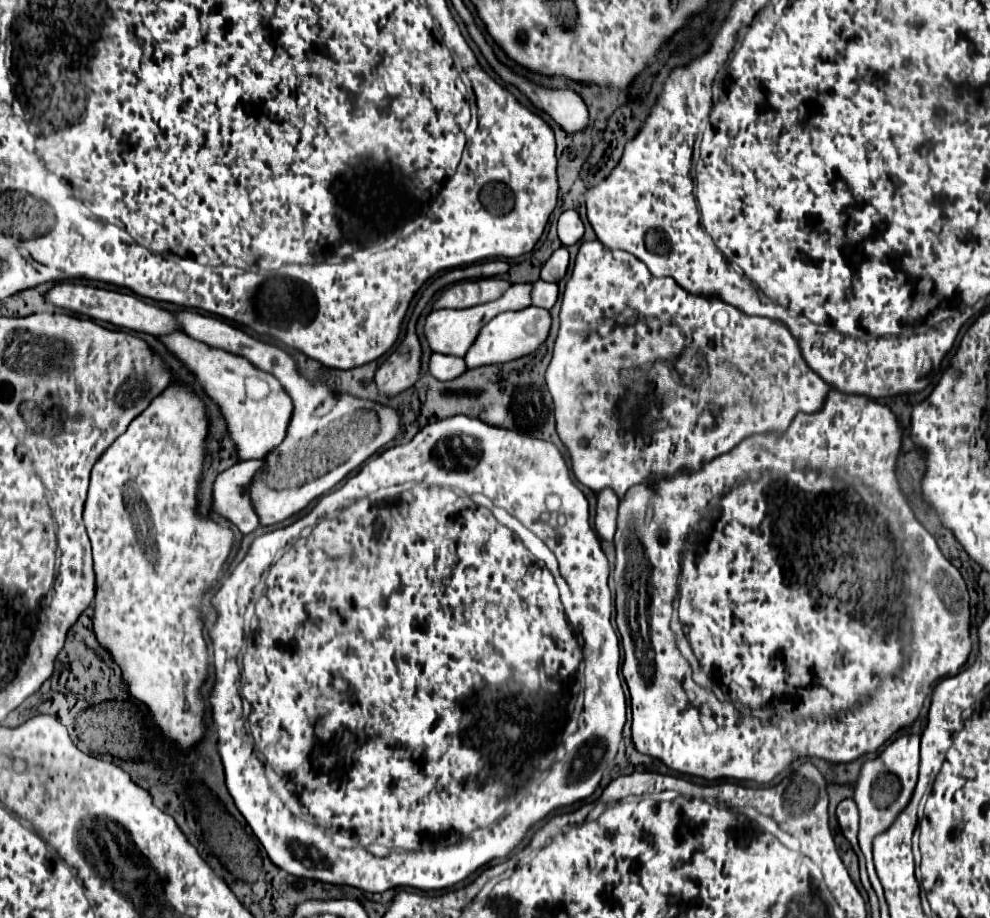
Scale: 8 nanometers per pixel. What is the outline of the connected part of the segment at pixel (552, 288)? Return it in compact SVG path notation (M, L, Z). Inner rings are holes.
M535 281L533 291L531 291L531 303L535 307L551 309L557 301L557 283L545 283L545 281Z

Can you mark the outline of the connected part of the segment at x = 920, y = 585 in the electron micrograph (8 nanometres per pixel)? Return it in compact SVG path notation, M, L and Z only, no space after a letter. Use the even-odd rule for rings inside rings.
M831 389L829 399L825 401L825 407L821 409L821 413L815 413L815 415L797 413L797 417L793 419L793 425L789 425L785 435L775 437L771 433L771 435L747 437L733 451L719 455L717 459L705 463L701 467L701 471L697 471L697 473L687 473L687 475L681 473L677 477L665 479L657 485L657 489L637 485L625 495L625 499L619 505L619 519L617 519L617 533L615 533L617 559L615 559L613 579L615 579L615 609L617 609L615 621L617 621L617 629L621 633L621 643L623 643L625 653L621 673L627 681L627 687L631 693L633 743L635 743L637 751L661 759L669 769L675 769L675 771L687 773L687 775L705 777L709 781L731 777L731 779L747 779L747 781L755 781L755 783L769 783L777 773L785 771L791 765L791 761L797 757L821 757L831 763L849 763L865 753L877 751L897 729L911 725L919 717L919 711L925 701L925 693L929 695L939 679L959 673L959 669L963 667L963 663L967 661L967 657L971 653L967 587L965 587L961 573L946 557L943 557L937 540L925 528L923 529L923 523L917 520L905 495L901 495L901 491L899 491L899 483L895 477L895 461L897 461L899 449L901 449L901 429L889 407L879 405L877 401L863 397L863 395L849 395L849 393ZM823 447L827 447L825 457L823 457ZM839 467L843 467L843 479L837 479L833 475L835 469L839 469ZM717 499L719 499L719 519L715 519L715 521L709 519L709 515L711 515L711 511L709 511L707 519L701 525L699 521L703 519L705 507L709 505L709 501L717 501ZM677 567L681 569L681 577L679 577L681 611L679 611L679 615L681 615L683 631L685 631L687 639L691 641L691 647L693 647L699 663L703 659L703 669L717 683L727 687L727 693L733 701L739 701L739 703L747 705L749 709L759 709L759 707L765 707L773 697L779 697L783 701L793 703L793 707L797 707L799 721L783 719L775 711L767 719L767 723L747 714L739 719L739 725L731 721L731 723L723 725L721 729L717 729L717 733L705 733L701 729L700 716L705 712L705 706L696 703L696 683L692 678L692 668L679 651L677 637L669 627L673 601L677 599ZM901 599L905 602L902 603L905 611L902 609L899 614L899 624L893 629L893 605L897 605L897 601L901 601ZM879 683L883 683L883 695L877 693ZM668 695L674 697L673 704L667 703L666 696Z

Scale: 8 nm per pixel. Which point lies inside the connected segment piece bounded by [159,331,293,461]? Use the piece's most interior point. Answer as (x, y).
(255, 427)

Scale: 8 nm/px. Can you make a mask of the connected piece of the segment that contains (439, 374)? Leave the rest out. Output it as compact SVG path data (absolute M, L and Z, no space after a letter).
M433 353L429 359L429 373L439 379L439 381L449 381L459 377L463 371L467 371L467 365L461 357L453 357L453 355L441 355L441 353Z

